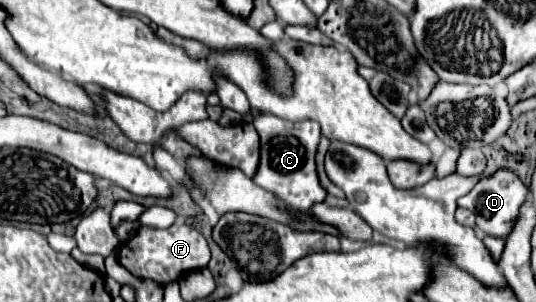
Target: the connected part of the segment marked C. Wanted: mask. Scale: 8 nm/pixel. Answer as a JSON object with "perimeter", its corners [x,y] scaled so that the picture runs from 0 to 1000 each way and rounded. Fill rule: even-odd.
{"perimeter":[[[478,377],[470,411],[485,450],[485,543],[474,576],[474,603],[481,616],[489,616],[500,636],[511,636],[541,689],[571,695],[571,702],[582,689],[582,675],[601,669],[608,656],[608,636],[616,649],[642,656],[642,636],[631,616],[623,616],[604,570],[604,517],[616,477],[597,470],[597,417],[586,397],[567,397],[567,404],[549,411],[511,377]],[[586,517],[590,517],[590,543],[586,543]],[[590,550],[593,550],[593,583],[590,583]]]}

